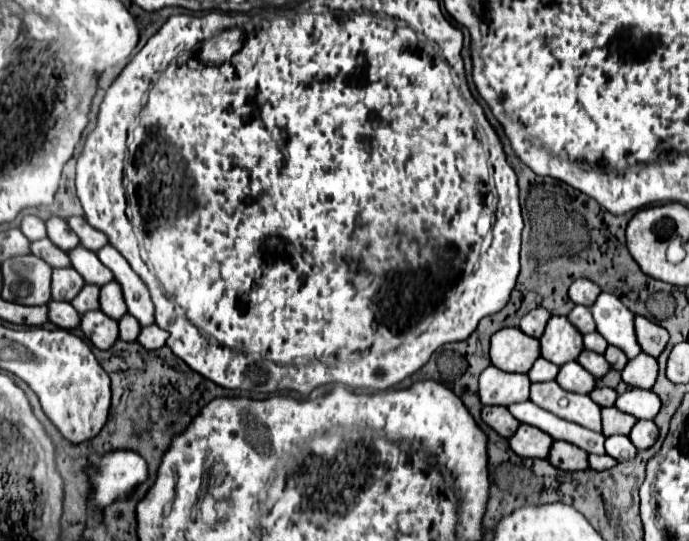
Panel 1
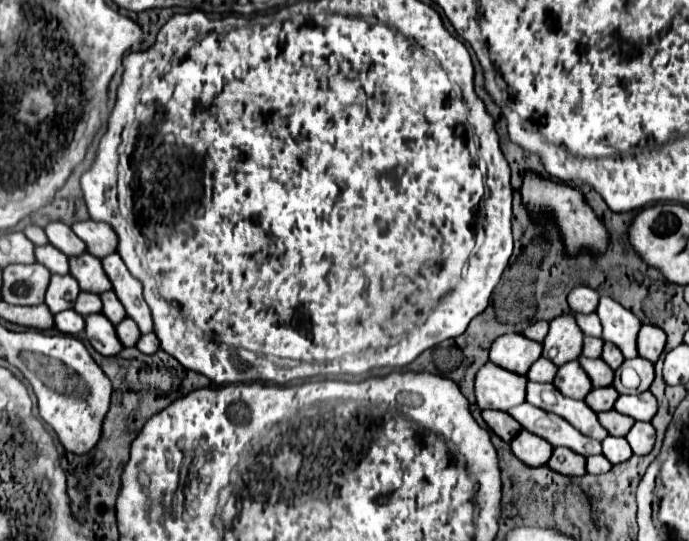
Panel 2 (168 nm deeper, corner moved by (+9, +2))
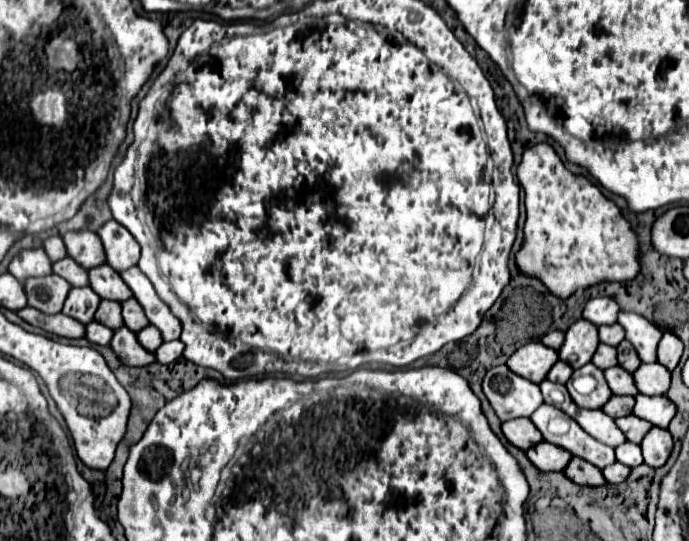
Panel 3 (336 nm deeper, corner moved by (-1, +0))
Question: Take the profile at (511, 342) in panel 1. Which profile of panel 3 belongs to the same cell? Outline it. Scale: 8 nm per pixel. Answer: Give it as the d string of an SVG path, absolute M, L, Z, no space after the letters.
M530 341L524 347L520 347L508 359L506 365L516 375L520 375L532 383L542 383L556 361L558 361L558 353L554 349L542 345L540 341Z

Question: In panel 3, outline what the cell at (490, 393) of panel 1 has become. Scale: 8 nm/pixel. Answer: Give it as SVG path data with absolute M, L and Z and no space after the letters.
M506 365L490 369L482 387L492 409L502 421L530 417L544 403L540 387L520 375L514 375Z

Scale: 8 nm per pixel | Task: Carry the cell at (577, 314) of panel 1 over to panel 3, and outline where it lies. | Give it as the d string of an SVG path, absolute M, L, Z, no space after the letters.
M614 323L614 325L602 325L598 329L600 329L600 341L606 343L606 345L612 345L612 347L618 347L620 341L626 337L624 327L618 325L618 323Z

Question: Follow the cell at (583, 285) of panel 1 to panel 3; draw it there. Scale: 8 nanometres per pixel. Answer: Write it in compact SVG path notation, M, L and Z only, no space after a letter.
M596 297L596 299L590 299L586 303L586 309L584 309L584 317L594 323L594 325L612 325L618 321L618 313L620 313L620 307L614 299L610 297Z

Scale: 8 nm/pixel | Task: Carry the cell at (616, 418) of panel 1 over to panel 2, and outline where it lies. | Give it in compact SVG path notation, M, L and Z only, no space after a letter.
M614 409L602 411L598 415L598 421L608 431L608 435L616 435L616 437L624 437L632 429L632 425L634 425L634 419L632 417L622 415L622 413L614 411Z

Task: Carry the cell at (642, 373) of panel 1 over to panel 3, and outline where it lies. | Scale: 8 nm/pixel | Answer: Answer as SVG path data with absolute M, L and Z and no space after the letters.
M642 363L634 373L634 381L642 395L666 395L670 389L670 371L660 363Z

